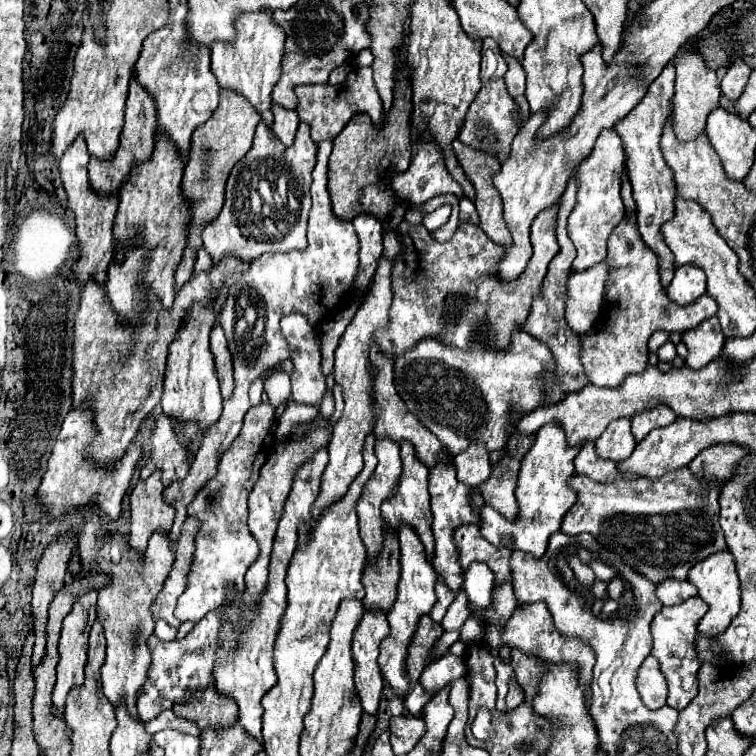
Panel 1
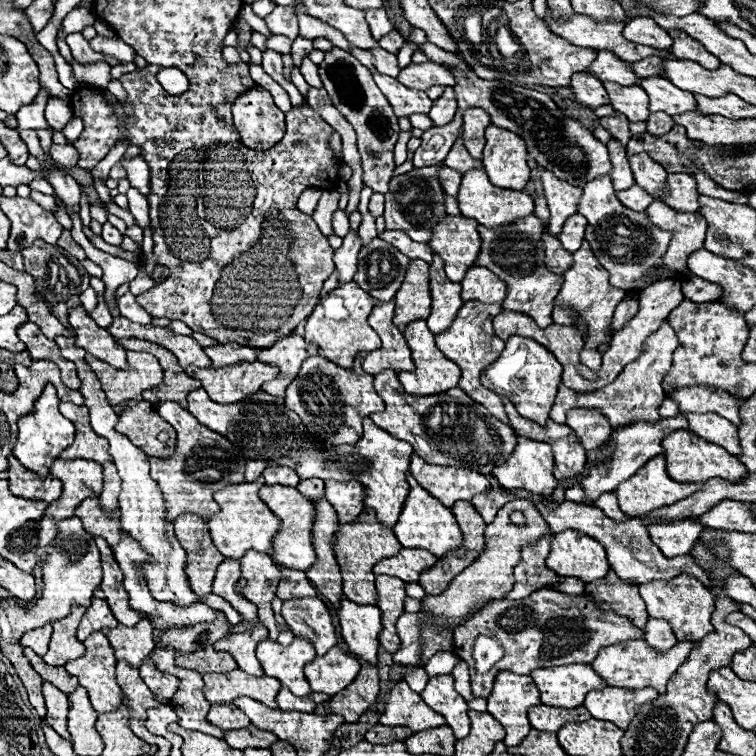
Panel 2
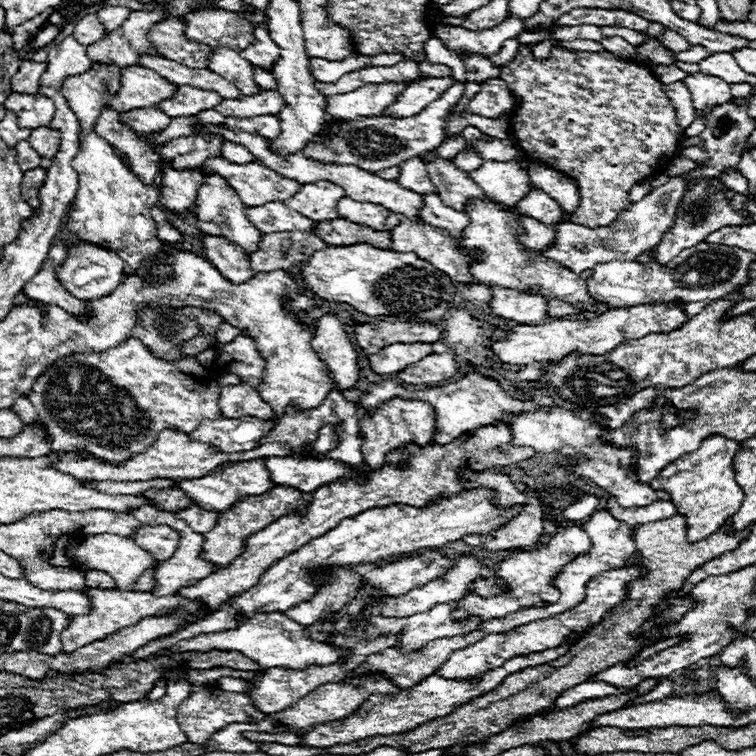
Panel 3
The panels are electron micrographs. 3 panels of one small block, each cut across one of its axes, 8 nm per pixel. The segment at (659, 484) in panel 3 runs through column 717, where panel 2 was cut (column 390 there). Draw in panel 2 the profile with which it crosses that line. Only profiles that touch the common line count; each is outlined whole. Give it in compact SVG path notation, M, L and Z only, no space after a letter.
M192 390L188 394L188 412L210 430L226 436L234 446L244 452L246 460L246 482L254 482L266 466L290 466L298 472L300 480L358 480L366 486L366 508L372 508L378 520L386 528L394 528L402 512L404 500L408 498L406 472L412 458L412 446L398 442L382 428L378 428L370 417L363 420L362 438L356 446L340 446L330 450L318 450L314 442L308 442L302 420L292 410L286 410L284 400L270 398L270 394L252 394L238 406L218 406L210 402L206 390Z

